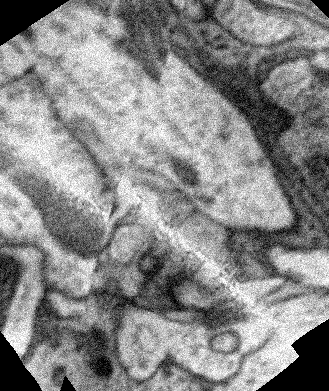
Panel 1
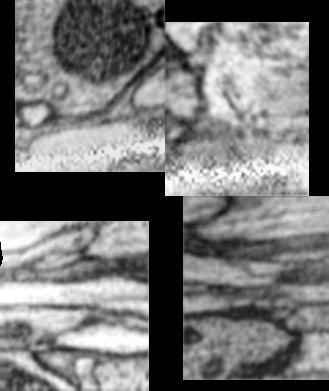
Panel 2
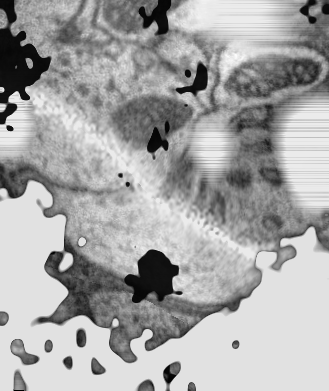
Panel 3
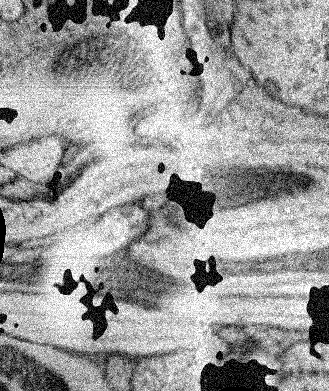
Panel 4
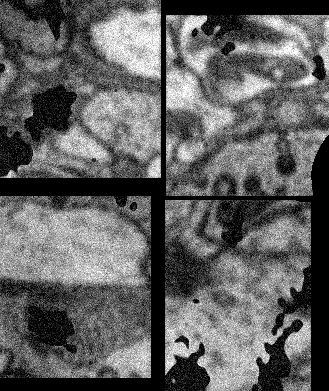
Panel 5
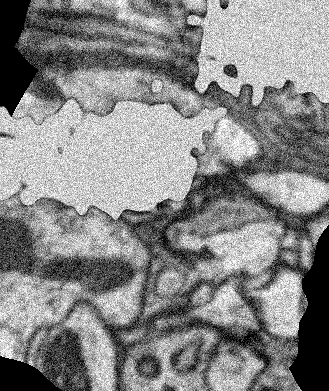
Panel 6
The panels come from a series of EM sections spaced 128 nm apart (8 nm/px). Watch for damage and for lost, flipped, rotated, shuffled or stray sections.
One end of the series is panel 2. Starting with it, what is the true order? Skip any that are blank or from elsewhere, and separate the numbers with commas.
2, 4, 6, 1, 3, 5

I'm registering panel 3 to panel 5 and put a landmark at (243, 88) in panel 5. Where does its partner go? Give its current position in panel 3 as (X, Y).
(269, 87)

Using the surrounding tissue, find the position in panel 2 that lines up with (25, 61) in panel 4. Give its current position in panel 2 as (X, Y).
(48, 32)

